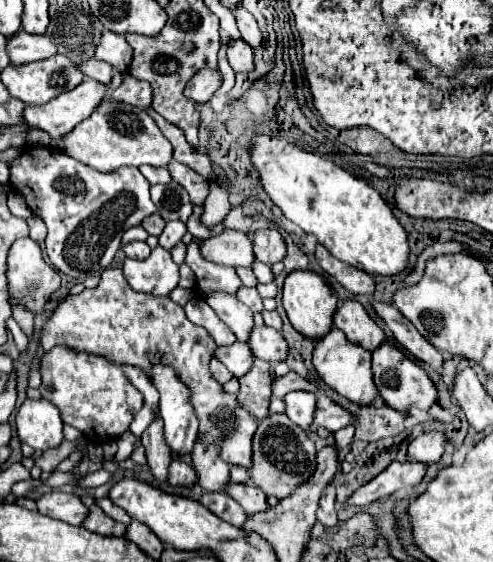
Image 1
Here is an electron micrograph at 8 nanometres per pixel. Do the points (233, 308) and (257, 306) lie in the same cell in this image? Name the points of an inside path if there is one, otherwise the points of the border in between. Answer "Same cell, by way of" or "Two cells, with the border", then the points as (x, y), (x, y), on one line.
Two cells, with the border (236, 294), (237, 299), (239, 299), (239, 301), (242, 301), (254, 313)

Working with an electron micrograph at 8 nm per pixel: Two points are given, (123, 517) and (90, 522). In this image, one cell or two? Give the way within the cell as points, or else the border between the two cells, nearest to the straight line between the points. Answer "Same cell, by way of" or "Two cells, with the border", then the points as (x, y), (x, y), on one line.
Two cells, with the border (94, 504), (98, 505), (114, 521), (127, 525)

